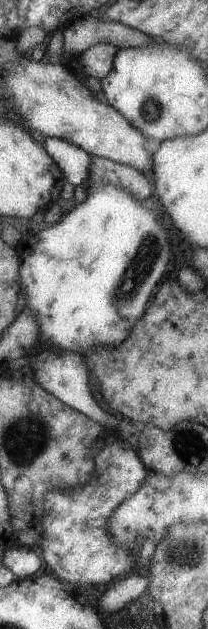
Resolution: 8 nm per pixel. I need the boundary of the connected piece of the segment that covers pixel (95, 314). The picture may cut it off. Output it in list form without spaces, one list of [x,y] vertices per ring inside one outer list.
[[[88,184],[86,187],[86,199],[82,203],[78,203],[72,211],[66,213],[62,220],[56,225],[48,226],[46,229],[36,233],[34,237],[28,239],[28,243],[18,243],[16,253],[20,257],[21,265],[19,266],[19,277],[21,291],[25,293],[25,307],[29,308],[35,316],[39,326],[39,333],[42,339],[34,345],[34,349],[60,349],[65,351],[84,351],[88,345],[92,343],[120,343],[126,335],[128,329],[132,327],[132,319],[136,319],[138,315],[142,315],[146,311],[146,301],[150,297],[150,291],[154,289],[154,285],[160,281],[162,273],[164,273],[164,263],[168,265],[172,249],[170,249],[170,241],[168,233],[164,233],[164,225],[158,219],[158,211],[152,207],[146,207],[142,200],[135,199],[128,191],[122,187],[111,184]]]

